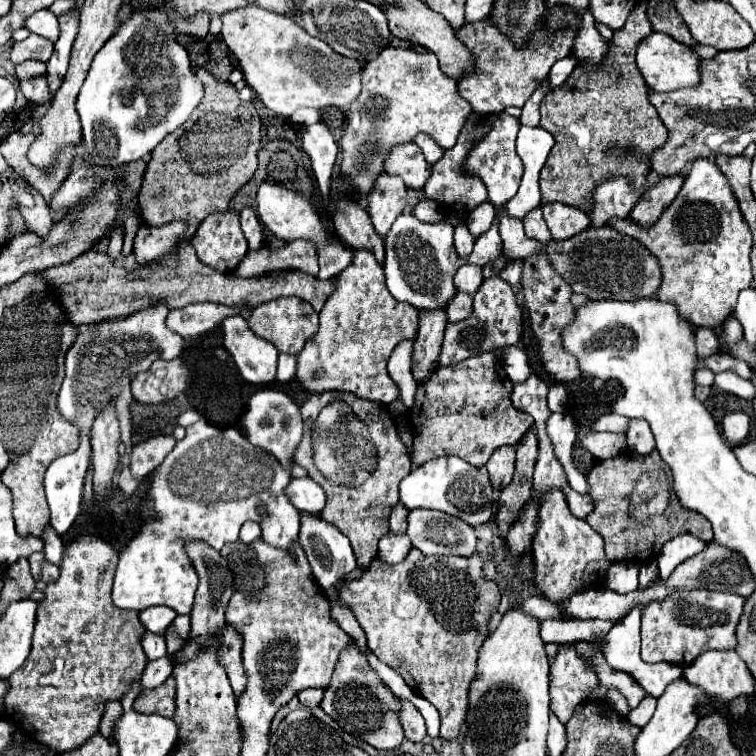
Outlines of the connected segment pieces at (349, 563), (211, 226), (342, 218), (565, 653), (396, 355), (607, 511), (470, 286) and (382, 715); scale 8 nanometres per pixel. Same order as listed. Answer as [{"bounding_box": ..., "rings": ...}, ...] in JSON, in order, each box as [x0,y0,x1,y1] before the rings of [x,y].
[{"bounding_box":[300,515,358,589],"rings":[[[302,515],[302,527],[300,527],[300,543],[306,551],[306,557],[310,561],[310,567],[314,571],[314,577],[322,589],[338,585],[348,573],[352,573],[358,563],[354,557],[354,551],[350,547],[350,541],[346,535],[342,535],[334,525],[328,525],[318,515]]]},{"bounding_box":[190,211,248,273],"rings":[[[234,211],[206,217],[190,243],[202,263],[222,273],[232,273],[248,251],[238,213]]]},{"bounding_box":[334,199,384,263],"rings":[[[342,199],[338,203],[338,213],[334,215],[334,229],[336,235],[350,247],[350,249],[368,249],[374,253],[376,261],[384,263],[384,241],[374,231],[370,215],[358,203]]]},{"bounding_box":[550,645,598,723],"rings":[[[570,645],[562,647],[550,665],[550,709],[566,723],[576,705],[584,701],[596,685],[598,679],[594,677],[594,671],[584,665],[576,649]]]},{"bounding_box":[388,341,416,409],"rings":[[[402,341],[388,361],[388,373],[400,387],[400,401],[404,403],[406,409],[414,407],[416,395],[416,381],[410,371],[410,359],[412,359],[412,341]]]},{"bounding_box":[586,449,714,565],"rings":[[[626,449],[618,457],[598,461],[594,465],[594,469],[588,473],[588,485],[590,485],[588,493],[592,495],[596,507],[586,517],[586,523],[596,533],[602,535],[604,553],[606,553],[606,559],[610,559],[610,561],[630,561],[630,563],[644,565],[650,559],[656,559],[662,545],[680,533],[690,533],[706,543],[710,543],[714,537],[710,521],[706,521],[706,517],[702,517],[700,513],[682,507],[678,499],[670,499],[670,507],[666,509],[666,513],[660,517],[652,517],[646,523],[636,523],[630,517],[630,513],[628,513],[630,493],[632,493],[638,477],[642,473],[646,473],[646,469],[654,469],[654,467],[664,467],[658,451],[654,451],[650,457],[642,457],[642,455],[634,453],[632,449]]]},{"bounding_box":[454,265,483,296],"rings":[[[463,265],[454,276],[454,284],[459,291],[466,291],[474,296],[483,282],[482,267],[478,265]]]},{"bounding_box":[320,643,404,749],"rings":[[[352,643],[340,653],[336,671],[332,675],[330,687],[324,691],[320,707],[350,735],[366,741],[376,749],[398,749],[404,739],[404,731],[398,719],[398,703],[394,693],[380,681],[372,671],[366,657]]]}]

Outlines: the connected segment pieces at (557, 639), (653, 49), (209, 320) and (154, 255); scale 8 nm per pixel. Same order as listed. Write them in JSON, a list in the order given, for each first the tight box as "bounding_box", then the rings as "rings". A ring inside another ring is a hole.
[{"bounding_box":[540,619,615,643],"rings":[[[546,619],[540,621],[540,637],[544,643],[570,643],[570,641],[602,641],[615,621],[599,619]]]},{"bounding_box":[636,33,700,91],"rings":[[[652,33],[640,41],[640,45],[636,49],[636,63],[638,63],[638,69],[640,69],[646,85],[650,85],[656,91],[674,91],[674,89],[682,89],[682,87],[694,87],[700,81],[700,73],[698,73],[700,57],[694,51],[690,51],[686,45],[674,41],[672,37],[666,37],[664,33]],[[668,47],[670,47],[670,55],[662,53]]]},{"bounding_box":[166,303,248,339],"rings":[[[192,303],[182,309],[172,309],[168,313],[166,325],[172,331],[176,331],[178,335],[192,339],[192,337],[208,333],[210,329],[220,325],[224,321],[224,317],[246,315],[246,311],[248,311],[246,305],[226,307],[226,305],[218,305],[218,303]]]},{"bounding_box":[134,221,186,265],"rings":[[[172,221],[164,227],[142,225],[134,241],[134,253],[142,265],[154,263],[162,255],[178,251],[178,241],[184,241],[186,221]]]}]

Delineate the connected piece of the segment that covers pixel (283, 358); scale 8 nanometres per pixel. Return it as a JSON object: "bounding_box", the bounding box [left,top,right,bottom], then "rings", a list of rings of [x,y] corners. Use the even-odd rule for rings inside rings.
{"bounding_box":[276,353,296,383],"rings":[[[280,353],[276,381],[286,383],[286,381],[290,381],[294,377],[294,373],[296,373],[296,357],[294,355],[286,355],[286,353]]]}

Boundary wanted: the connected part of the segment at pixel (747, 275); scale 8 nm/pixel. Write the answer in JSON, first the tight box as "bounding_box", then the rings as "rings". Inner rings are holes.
{"bounding_box":[588,159,752,329],"rings":[[[708,159],[694,161],[678,197],[662,217],[650,229],[638,229],[638,225],[622,217],[630,215],[630,209],[634,209],[646,189],[648,185],[634,187],[626,175],[614,175],[596,185],[592,191],[594,207],[588,213],[590,227],[606,227],[614,219],[614,229],[624,229],[628,237],[638,239],[658,259],[662,269],[658,299],[676,303],[680,315],[696,327],[714,329],[722,325],[726,317],[734,313],[738,293],[752,283],[752,233],[738,211],[738,201],[734,199],[726,177],[722,177],[720,169]]]}

